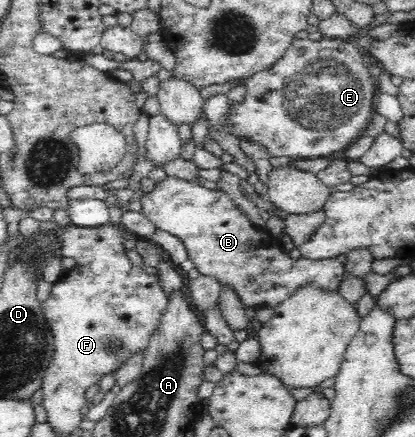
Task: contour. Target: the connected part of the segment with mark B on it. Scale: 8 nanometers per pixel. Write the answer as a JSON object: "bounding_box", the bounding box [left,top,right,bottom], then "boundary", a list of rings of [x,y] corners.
{"bounding_box":[142,176,345,311],"boundary":[[[167,176],[162,182],[155,182],[154,190],[146,192],[142,196],[142,210],[157,229],[164,230],[184,241],[187,255],[194,262],[194,266],[201,275],[214,276],[220,281],[220,286],[230,286],[238,294],[243,308],[252,308],[255,311],[261,308],[276,308],[284,299],[305,283],[315,283],[325,291],[338,288],[342,275],[345,273],[345,264],[335,258],[322,260],[310,260],[300,257],[292,259],[284,253],[280,245],[279,237],[267,230],[259,230],[248,220],[248,216],[240,212],[240,209],[232,203],[232,199],[224,192],[208,190],[204,186],[192,184],[180,178]]]}

